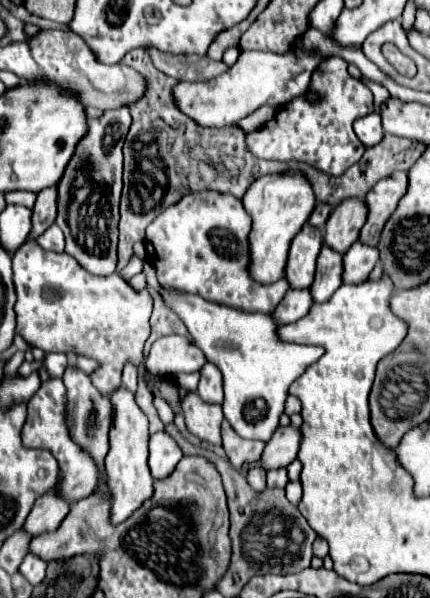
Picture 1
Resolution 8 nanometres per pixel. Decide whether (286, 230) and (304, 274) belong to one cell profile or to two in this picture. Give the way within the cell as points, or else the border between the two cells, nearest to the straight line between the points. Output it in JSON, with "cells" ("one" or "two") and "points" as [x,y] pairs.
{"cells":"two","points":[[285,277],[285,267],[292,240],[307,223]]}

